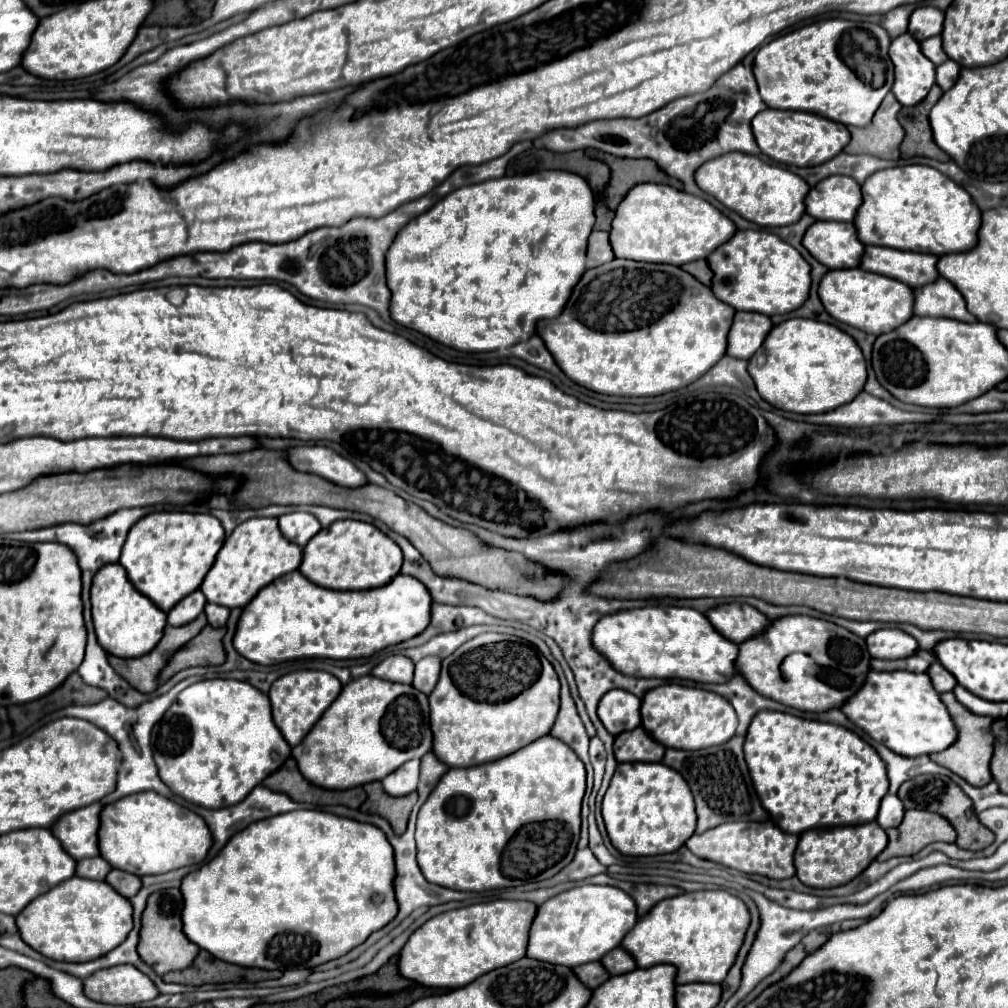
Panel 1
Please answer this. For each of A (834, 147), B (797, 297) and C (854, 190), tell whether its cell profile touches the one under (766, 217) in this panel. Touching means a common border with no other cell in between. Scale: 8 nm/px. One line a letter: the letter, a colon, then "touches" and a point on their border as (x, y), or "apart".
A: touches (772, 161)
B: touches (768, 229)
C: touches (805, 198)

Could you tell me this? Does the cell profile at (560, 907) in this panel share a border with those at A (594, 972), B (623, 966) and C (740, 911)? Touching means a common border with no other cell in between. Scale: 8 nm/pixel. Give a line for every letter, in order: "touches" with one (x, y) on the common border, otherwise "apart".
A: touches (586, 963)
B: touches (609, 951)
C: touches (629, 932)

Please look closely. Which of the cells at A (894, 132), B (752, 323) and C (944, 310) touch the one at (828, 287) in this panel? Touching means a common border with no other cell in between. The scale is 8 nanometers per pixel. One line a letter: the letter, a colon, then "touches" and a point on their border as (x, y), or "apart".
A: apart
B: apart
C: touches (913, 301)

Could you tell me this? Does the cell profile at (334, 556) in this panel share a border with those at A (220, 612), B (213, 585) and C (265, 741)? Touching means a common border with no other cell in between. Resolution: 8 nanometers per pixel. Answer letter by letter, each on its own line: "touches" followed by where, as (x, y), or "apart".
A: apart
B: touches (302, 558)
C: apart

